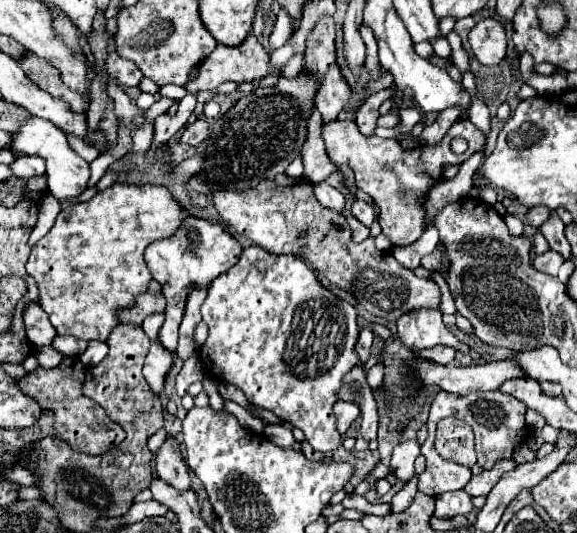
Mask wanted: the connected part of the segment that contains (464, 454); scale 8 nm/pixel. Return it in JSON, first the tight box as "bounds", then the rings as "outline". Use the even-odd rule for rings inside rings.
{"bounds":[435,416,476,467],"outline":[[[450,416],[437,424],[435,448],[444,459],[472,467],[476,463],[474,433],[472,427],[456,417]]]}

